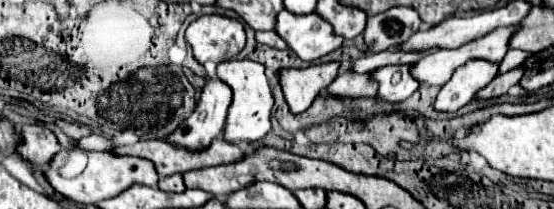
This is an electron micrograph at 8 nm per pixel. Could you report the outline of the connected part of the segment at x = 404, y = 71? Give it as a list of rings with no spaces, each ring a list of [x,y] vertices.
[[[412,64],[402,66],[384,66],[374,72],[378,80],[378,96],[388,102],[402,102],[418,90],[418,82],[412,76]]]

